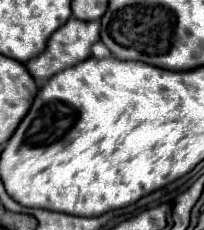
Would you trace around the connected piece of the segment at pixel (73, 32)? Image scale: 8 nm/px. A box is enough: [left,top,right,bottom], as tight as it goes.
[25,18,99,86]

